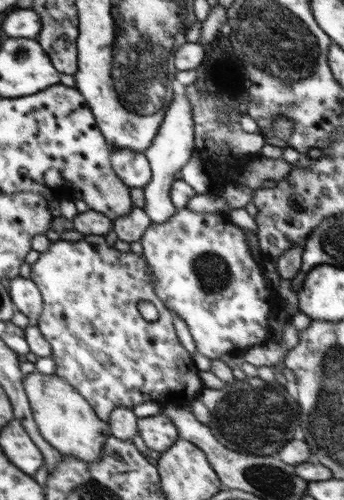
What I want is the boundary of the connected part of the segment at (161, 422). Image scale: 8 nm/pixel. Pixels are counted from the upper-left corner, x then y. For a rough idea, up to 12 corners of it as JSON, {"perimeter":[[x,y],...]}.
{"perimeter":[[163,413],[137,418],[145,445],[159,453],[180,437]]}

